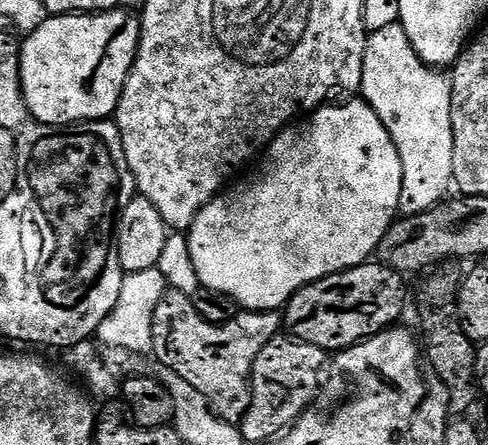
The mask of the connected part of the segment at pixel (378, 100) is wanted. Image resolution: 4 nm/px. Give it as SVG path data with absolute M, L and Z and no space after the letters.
M399 22L389 24L380 31L370 32L365 49L365 63L362 67L362 98L381 119L397 147L402 165L402 189L399 213L402 216L421 214L432 209L446 198L454 177L453 169L453 129L452 129L452 81L448 74L424 64L413 51L409 37Z

